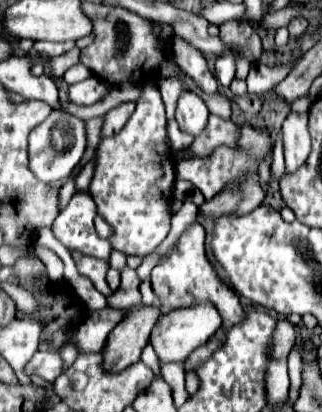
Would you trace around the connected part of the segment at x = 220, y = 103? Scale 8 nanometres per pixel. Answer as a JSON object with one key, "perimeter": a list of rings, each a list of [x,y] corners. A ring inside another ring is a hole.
{"perimeter":[[[218,94],[218,96],[202,96],[206,102],[208,102],[208,110],[212,112],[212,114],[216,114],[216,116],[220,116],[222,120],[232,120],[232,116],[234,116],[234,112],[232,112],[232,104],[230,104],[230,100],[226,98],[226,96],[222,96],[222,94]]]}

